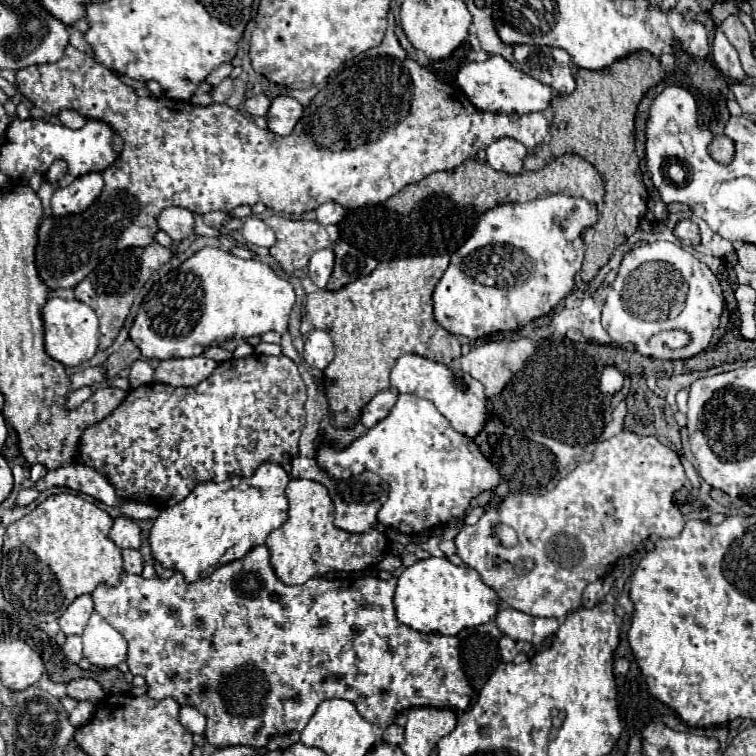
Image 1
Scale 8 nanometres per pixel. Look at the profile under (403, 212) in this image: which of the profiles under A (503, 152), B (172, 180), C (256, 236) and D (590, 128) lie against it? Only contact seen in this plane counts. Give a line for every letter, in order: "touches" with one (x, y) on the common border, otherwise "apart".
A: touches (502, 171)
B: touches (410, 183)
C: apart
D: touches (593, 167)

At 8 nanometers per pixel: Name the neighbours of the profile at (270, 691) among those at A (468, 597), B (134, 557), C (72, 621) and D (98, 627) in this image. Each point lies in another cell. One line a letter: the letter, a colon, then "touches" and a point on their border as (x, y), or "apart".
A: touches (408, 625)
B: touches (132, 573)
C: touches (93, 602)
D: touches (115, 629)

